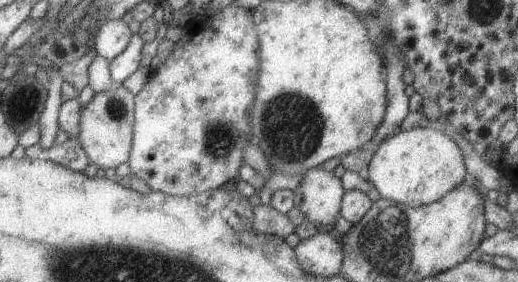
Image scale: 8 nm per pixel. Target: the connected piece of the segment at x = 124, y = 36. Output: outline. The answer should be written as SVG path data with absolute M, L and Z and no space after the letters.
M121 19L107 21L97 28L93 48L106 61L114 59L128 45L131 32Z

